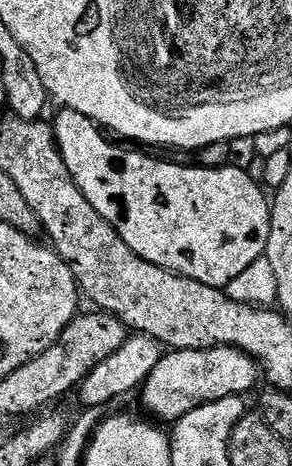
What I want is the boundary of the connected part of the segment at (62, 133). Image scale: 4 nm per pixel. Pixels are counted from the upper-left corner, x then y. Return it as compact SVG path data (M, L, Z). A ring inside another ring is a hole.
M67 109L61 112L54 122L54 138L66 161L66 169L70 169L70 177L74 177L86 201L110 221L118 237L122 237L138 257L173 271L175 275L221 289L227 288L228 283L254 265L254 261L265 258L270 241L272 208L269 196L264 196L265 188L257 180L256 184L249 172L231 166L183 167L180 163L163 163L140 151L115 147L110 140L104 139L105 132L82 113Z

